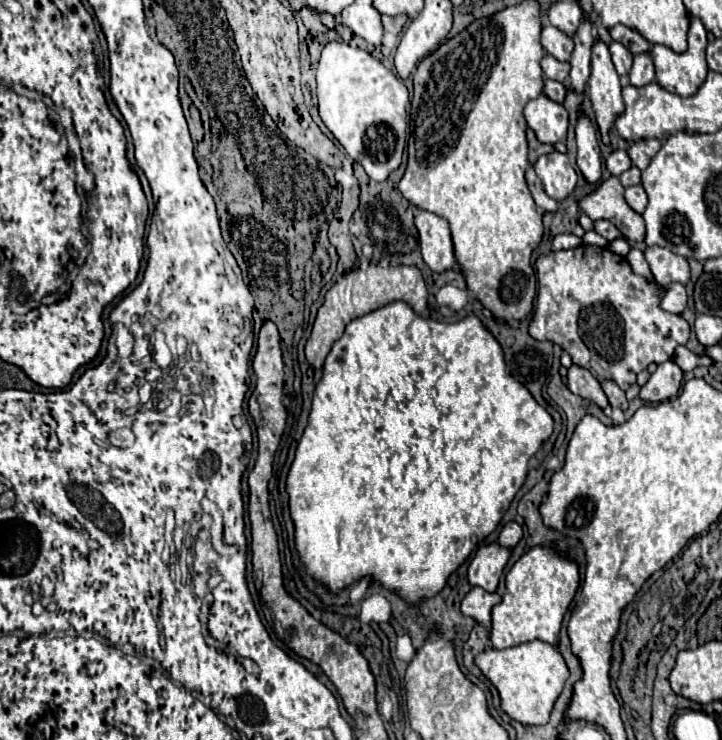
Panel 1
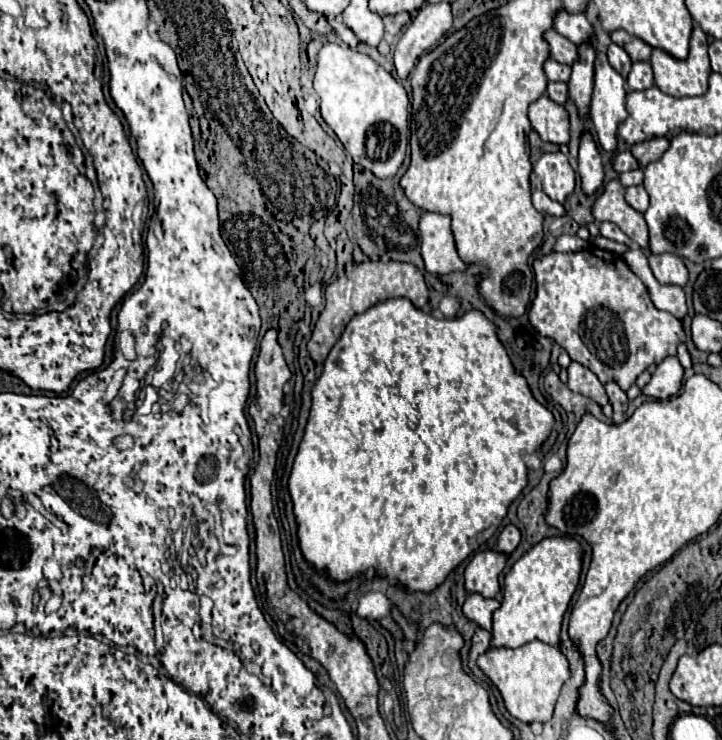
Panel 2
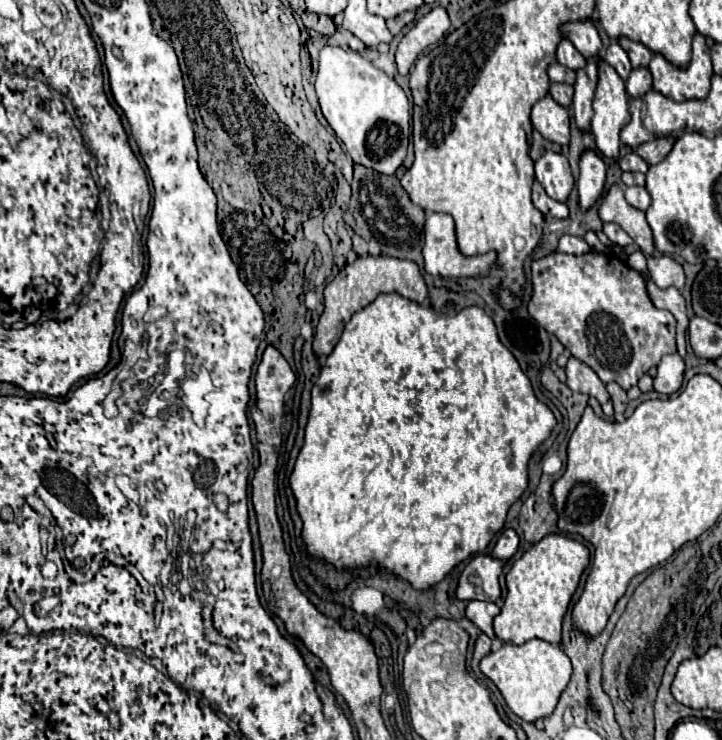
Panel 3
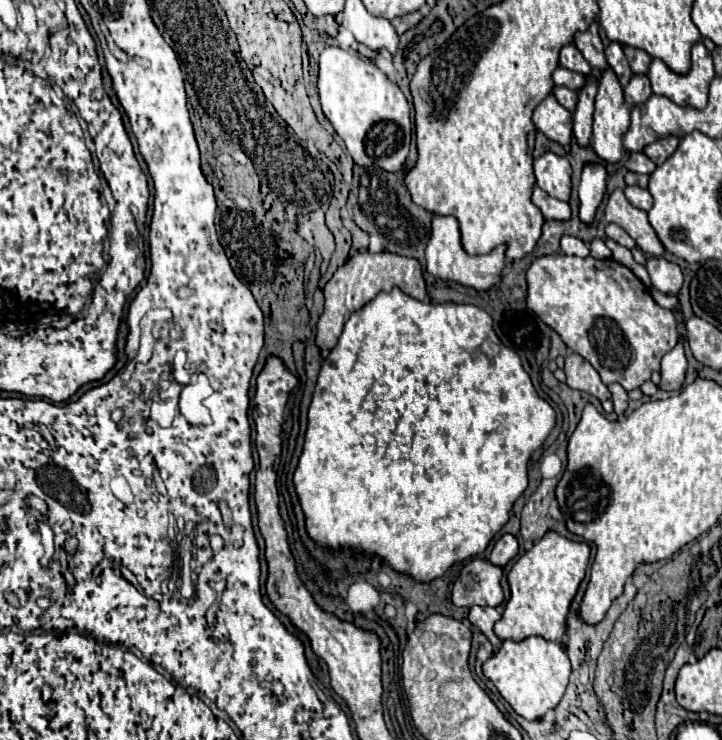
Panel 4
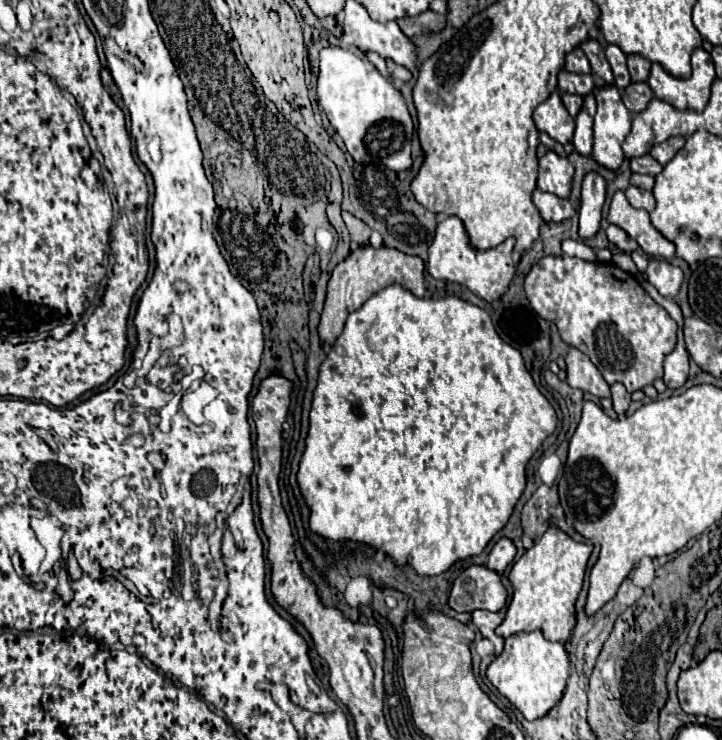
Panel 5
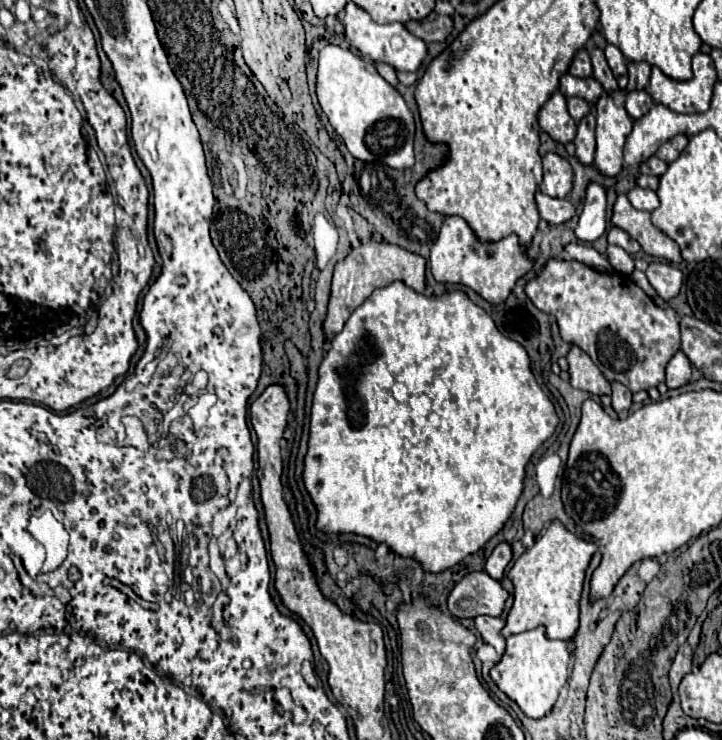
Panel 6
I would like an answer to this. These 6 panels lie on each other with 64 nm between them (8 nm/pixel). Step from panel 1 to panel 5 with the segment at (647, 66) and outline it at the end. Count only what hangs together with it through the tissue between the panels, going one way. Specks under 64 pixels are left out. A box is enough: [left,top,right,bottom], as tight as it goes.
[624,84,652,114]

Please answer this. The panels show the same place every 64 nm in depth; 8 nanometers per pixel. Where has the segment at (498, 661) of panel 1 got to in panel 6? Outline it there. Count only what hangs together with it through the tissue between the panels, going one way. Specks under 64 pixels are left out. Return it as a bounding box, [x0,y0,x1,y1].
[490,628,570,718]

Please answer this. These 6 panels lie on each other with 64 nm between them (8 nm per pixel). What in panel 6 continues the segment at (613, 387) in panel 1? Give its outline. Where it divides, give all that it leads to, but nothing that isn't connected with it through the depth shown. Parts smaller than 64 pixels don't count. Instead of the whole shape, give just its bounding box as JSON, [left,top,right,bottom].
[612,382,632,418]

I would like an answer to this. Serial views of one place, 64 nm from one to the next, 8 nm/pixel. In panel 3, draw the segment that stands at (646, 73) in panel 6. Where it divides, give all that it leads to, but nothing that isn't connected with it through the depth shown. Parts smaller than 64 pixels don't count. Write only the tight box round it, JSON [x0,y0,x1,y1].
[618,38,652,68]

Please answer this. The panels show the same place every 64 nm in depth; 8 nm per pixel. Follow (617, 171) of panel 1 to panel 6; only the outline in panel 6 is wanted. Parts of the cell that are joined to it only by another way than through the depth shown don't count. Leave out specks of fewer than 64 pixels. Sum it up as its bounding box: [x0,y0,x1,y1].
[640,156,668,176]

